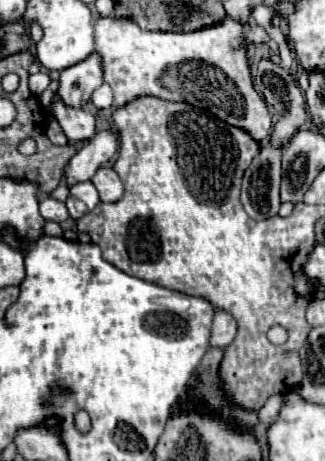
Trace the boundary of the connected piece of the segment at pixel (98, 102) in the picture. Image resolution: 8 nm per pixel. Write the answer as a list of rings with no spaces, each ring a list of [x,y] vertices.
[[[101,84],[93,94],[91,94],[91,102],[95,104],[95,108],[103,110],[103,108],[111,108],[113,102],[113,92],[109,84]]]

